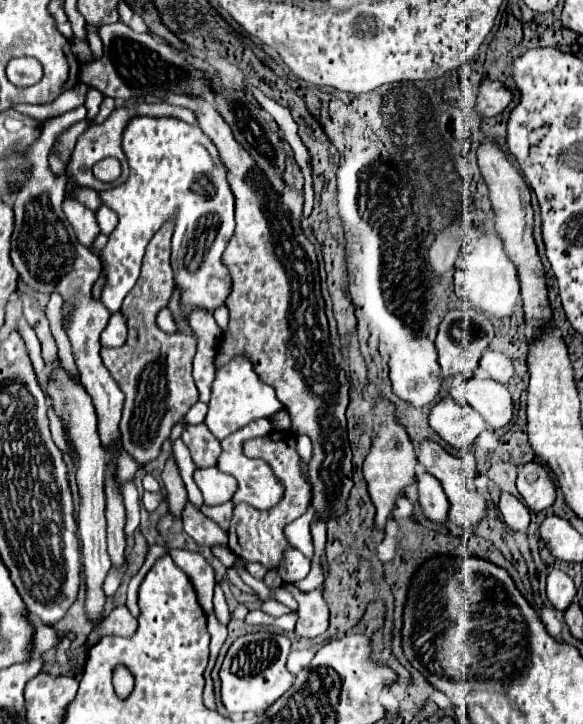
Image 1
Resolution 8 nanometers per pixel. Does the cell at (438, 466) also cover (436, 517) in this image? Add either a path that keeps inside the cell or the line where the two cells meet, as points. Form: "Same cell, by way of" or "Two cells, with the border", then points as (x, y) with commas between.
Two cells, with the border (418, 464), (421, 464), (427, 470), (427, 473), (436, 477), (443, 486), (450, 503), (449, 521)

